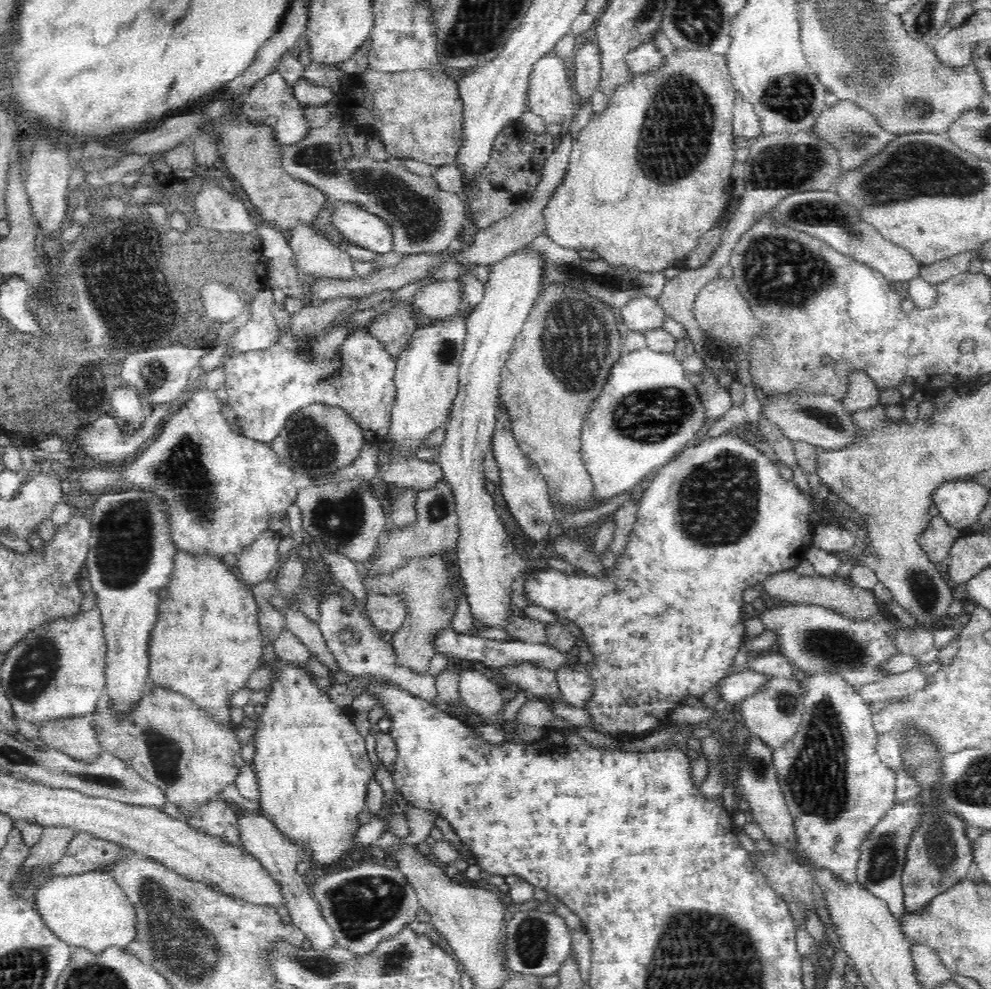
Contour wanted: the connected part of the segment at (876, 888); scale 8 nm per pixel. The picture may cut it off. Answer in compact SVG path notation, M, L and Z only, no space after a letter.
M915 800L908 805L895 805L886 817L870 831L861 847L861 858L856 865L856 882L886 902L895 920L902 918L906 910L901 876L906 861L906 846L912 838L914 827L918 826L919 814L922 814L922 805Z

